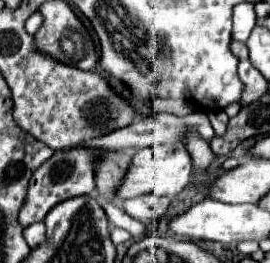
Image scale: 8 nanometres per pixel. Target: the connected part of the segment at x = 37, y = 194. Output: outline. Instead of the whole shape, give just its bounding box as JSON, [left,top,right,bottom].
[19,149,97,227]

